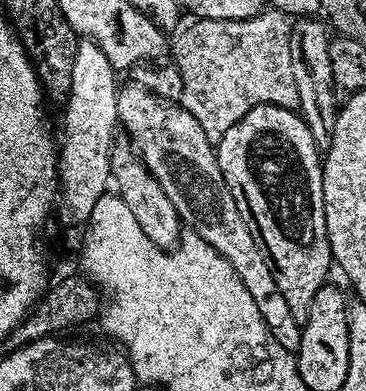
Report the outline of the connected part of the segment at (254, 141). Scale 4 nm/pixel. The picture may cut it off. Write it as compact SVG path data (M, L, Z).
M259 104L245 118L241 118L217 141L217 155L221 174L231 191L233 202L260 248L263 249L277 278L281 298L289 305L299 325L307 321L313 294L328 283L327 271L333 268L331 247L325 230L325 202L323 201L323 166L321 152L315 149L311 128L299 117L298 111L276 104Z

